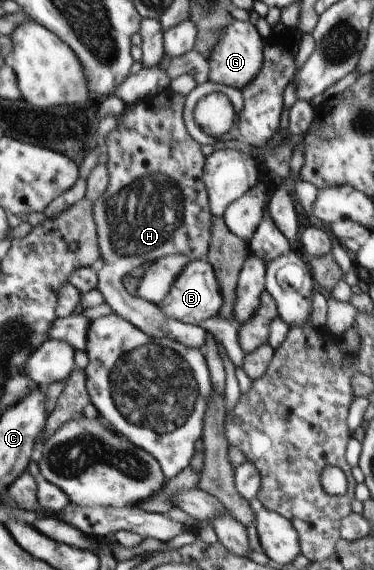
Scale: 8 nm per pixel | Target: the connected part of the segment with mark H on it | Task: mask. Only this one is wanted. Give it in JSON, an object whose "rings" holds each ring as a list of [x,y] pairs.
{"rings":[[[168,88],[153,97],[135,101],[133,105],[125,105],[123,113],[117,118],[116,129],[103,140],[104,151],[109,157],[106,163],[109,185],[105,194],[95,201],[92,208],[101,261],[97,268],[96,289],[103,294],[105,302],[114,314],[141,329],[151,339],[169,337],[189,349],[201,349],[207,339],[205,330],[200,326],[165,317],[156,304],[129,295],[121,283],[121,279],[127,279],[127,275],[131,275],[131,271],[139,271],[139,267],[145,269],[149,264],[169,255],[185,255],[189,260],[207,258],[213,217],[207,203],[207,189],[201,181],[206,158],[202,155],[201,145],[193,140],[184,125],[185,101],[185,95],[179,95]]]}

